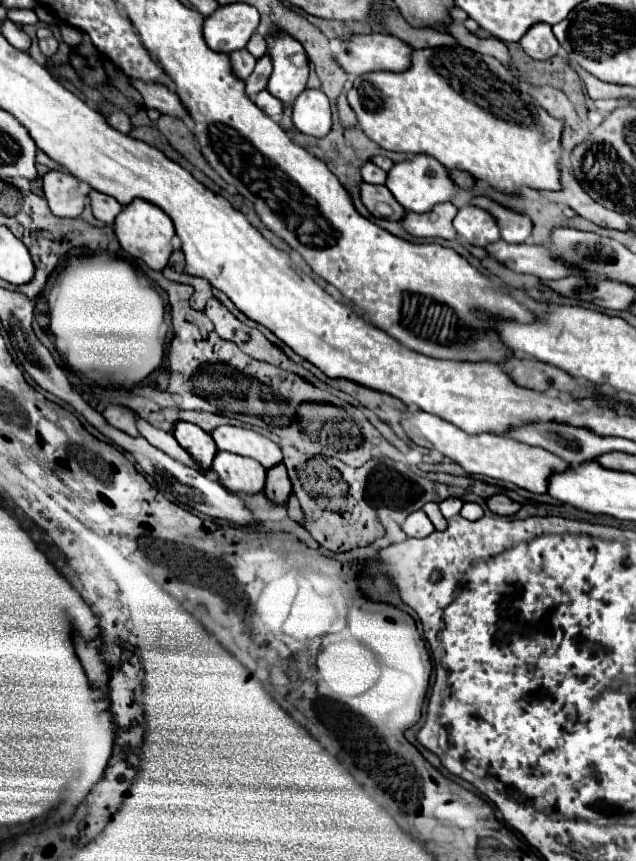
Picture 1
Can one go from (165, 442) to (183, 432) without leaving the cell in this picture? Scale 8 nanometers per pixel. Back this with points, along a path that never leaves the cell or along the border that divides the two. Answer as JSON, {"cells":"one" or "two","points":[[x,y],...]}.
{"cells":"two","points":[[172,433],[177,443],[187,453],[190,453],[202,468],[211,468]]}

